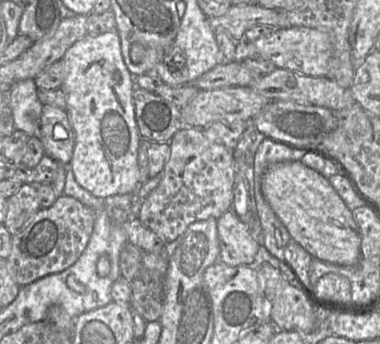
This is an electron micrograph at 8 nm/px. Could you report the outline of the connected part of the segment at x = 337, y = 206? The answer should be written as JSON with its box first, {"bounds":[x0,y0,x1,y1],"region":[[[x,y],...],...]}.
{"bounds":[261,161,361,266],"region":[[[300,161],[271,164],[262,176],[261,191],[291,239],[313,258],[353,266],[361,257],[361,234],[350,210],[327,178]]]}

